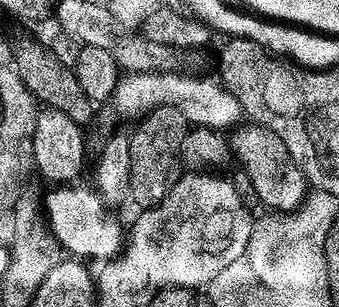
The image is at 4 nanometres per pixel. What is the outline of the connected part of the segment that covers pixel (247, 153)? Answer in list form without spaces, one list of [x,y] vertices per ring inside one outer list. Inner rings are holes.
[[[243,124],[232,131],[228,139],[232,157],[237,160],[243,172],[247,172],[248,179],[254,188],[256,201],[270,206],[273,212],[292,212],[300,209],[307,195],[305,173],[291,160],[291,152],[287,152],[287,144],[275,136],[267,128],[256,124]]]

